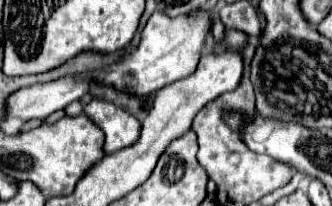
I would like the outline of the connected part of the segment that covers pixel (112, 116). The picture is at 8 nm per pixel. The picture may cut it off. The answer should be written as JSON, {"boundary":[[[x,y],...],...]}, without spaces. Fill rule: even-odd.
{"boundary":[[[93,99],[85,105],[83,113],[105,133],[105,153],[115,153],[133,145],[139,139],[141,123],[117,105]]]}

